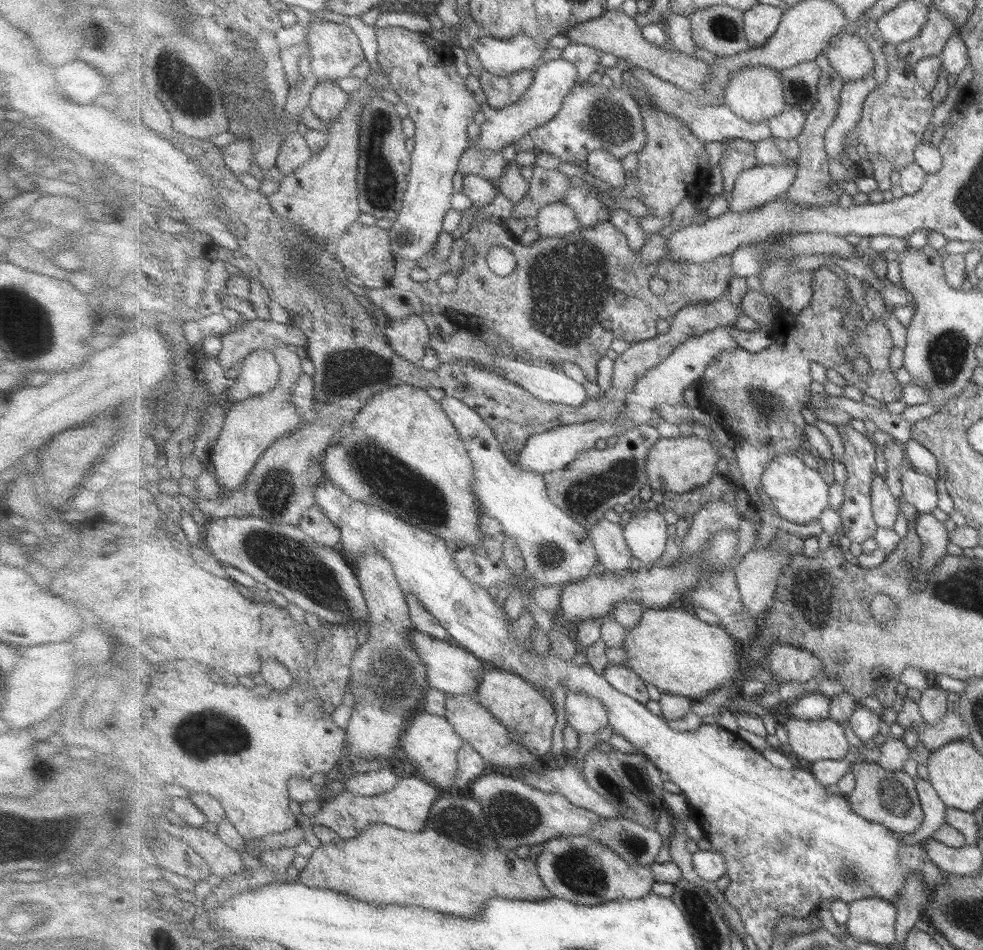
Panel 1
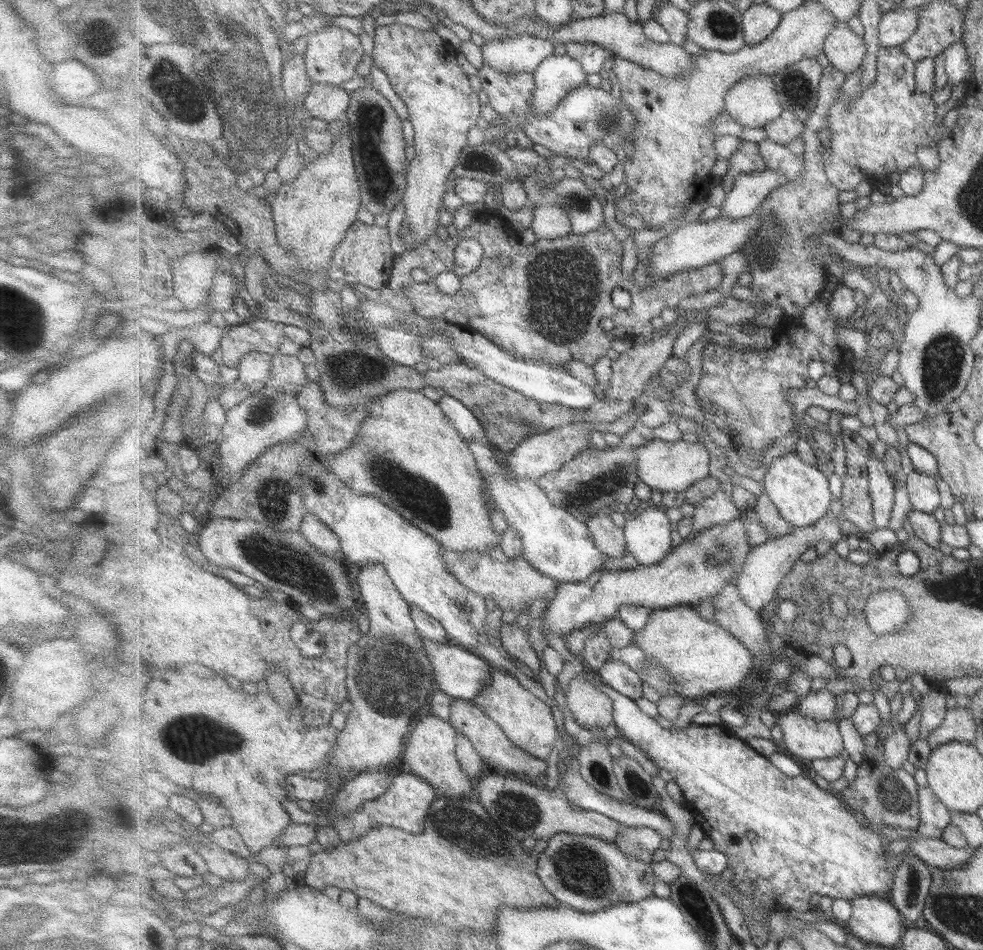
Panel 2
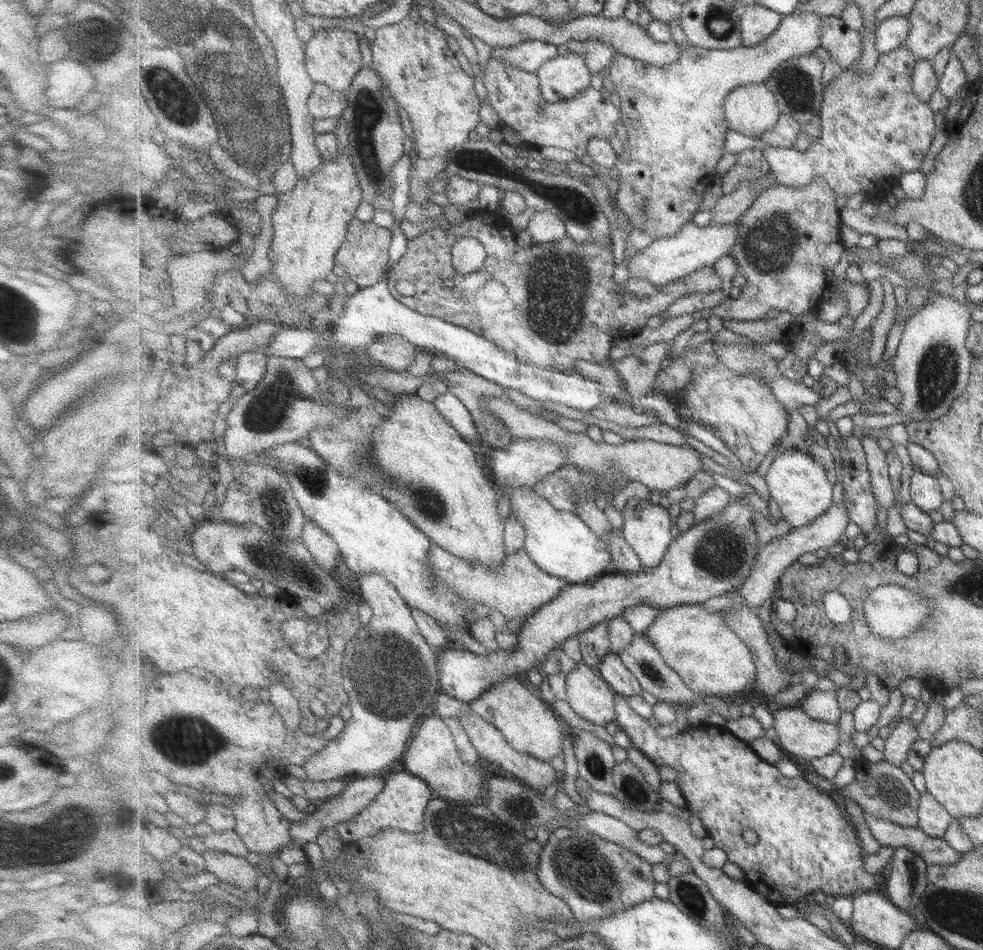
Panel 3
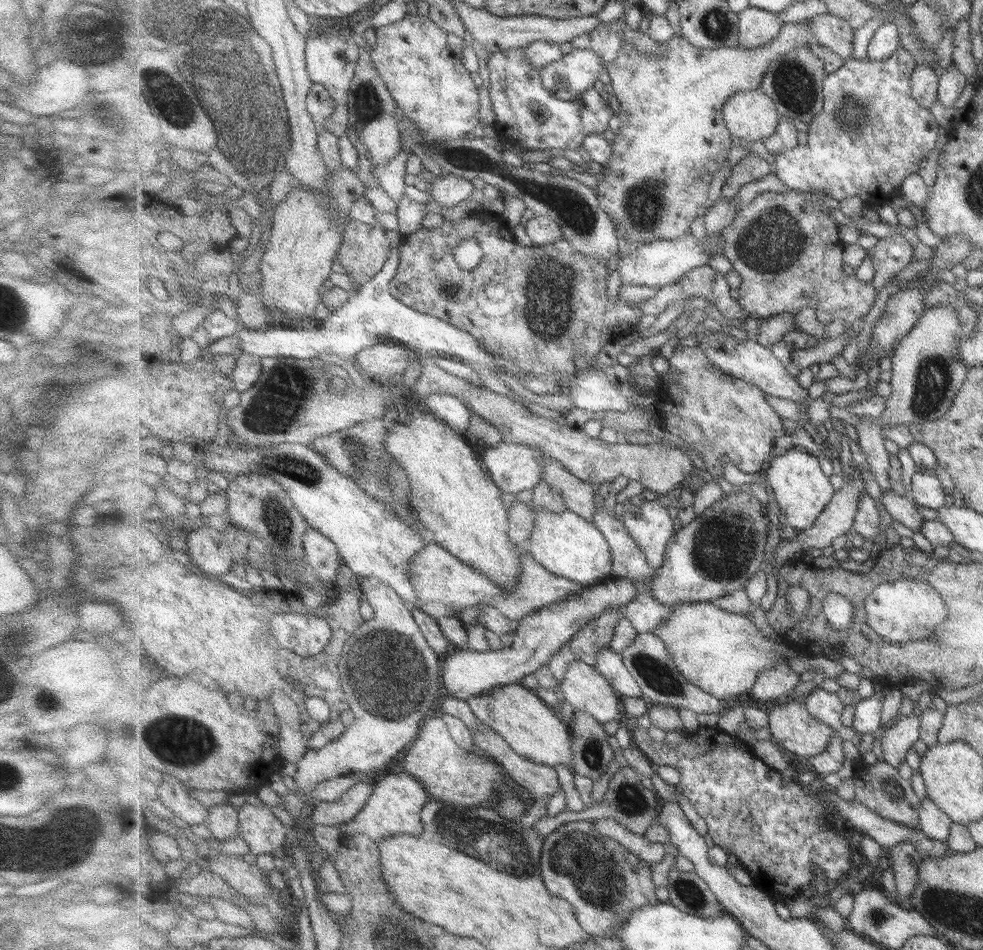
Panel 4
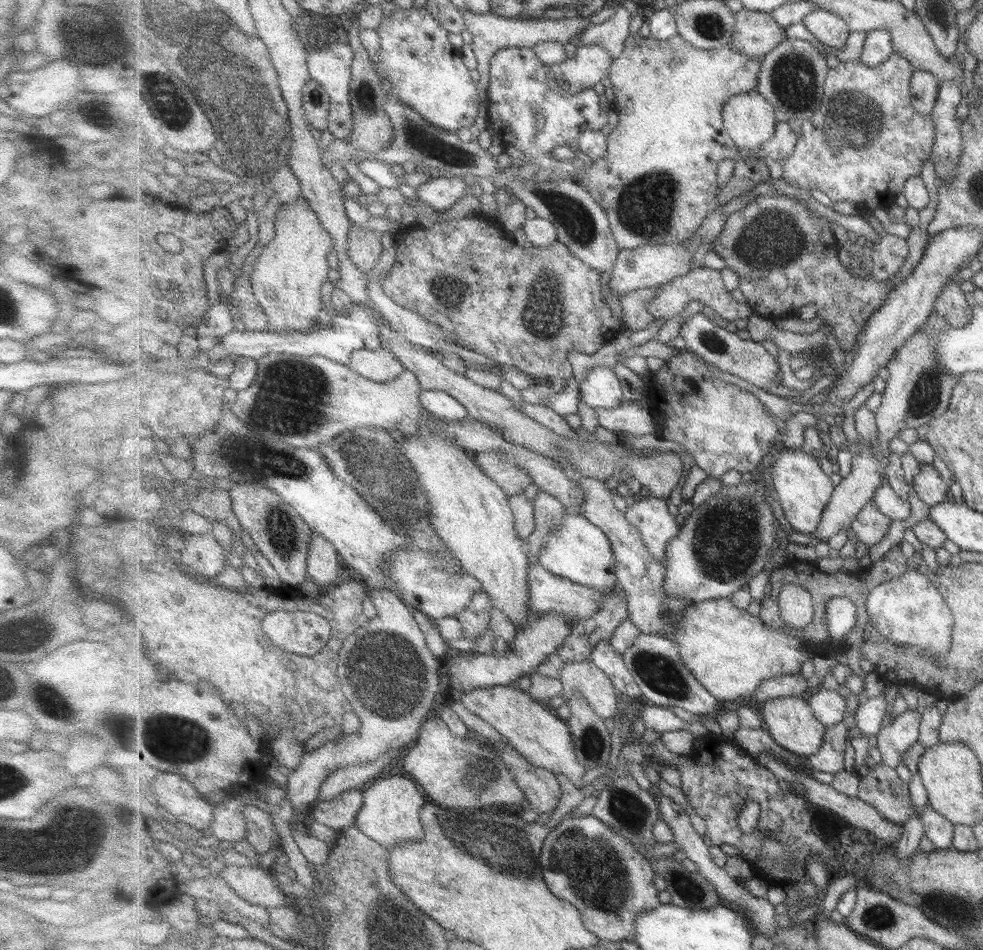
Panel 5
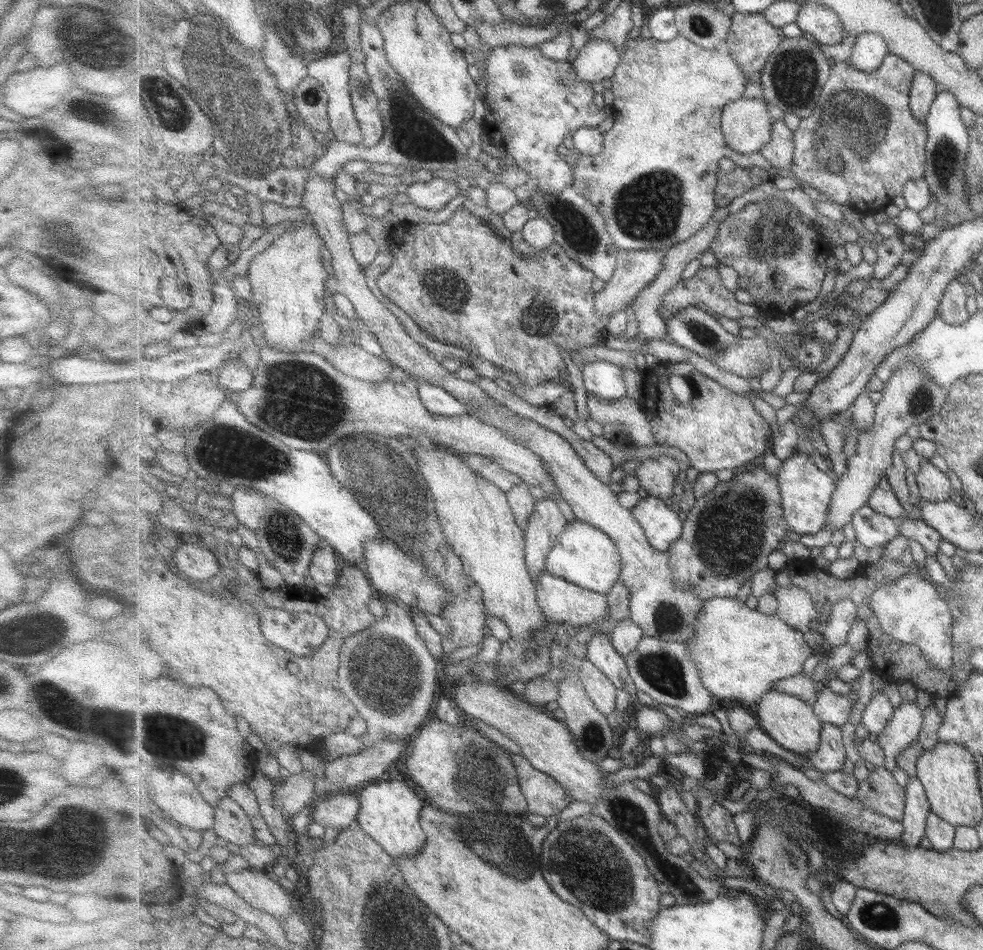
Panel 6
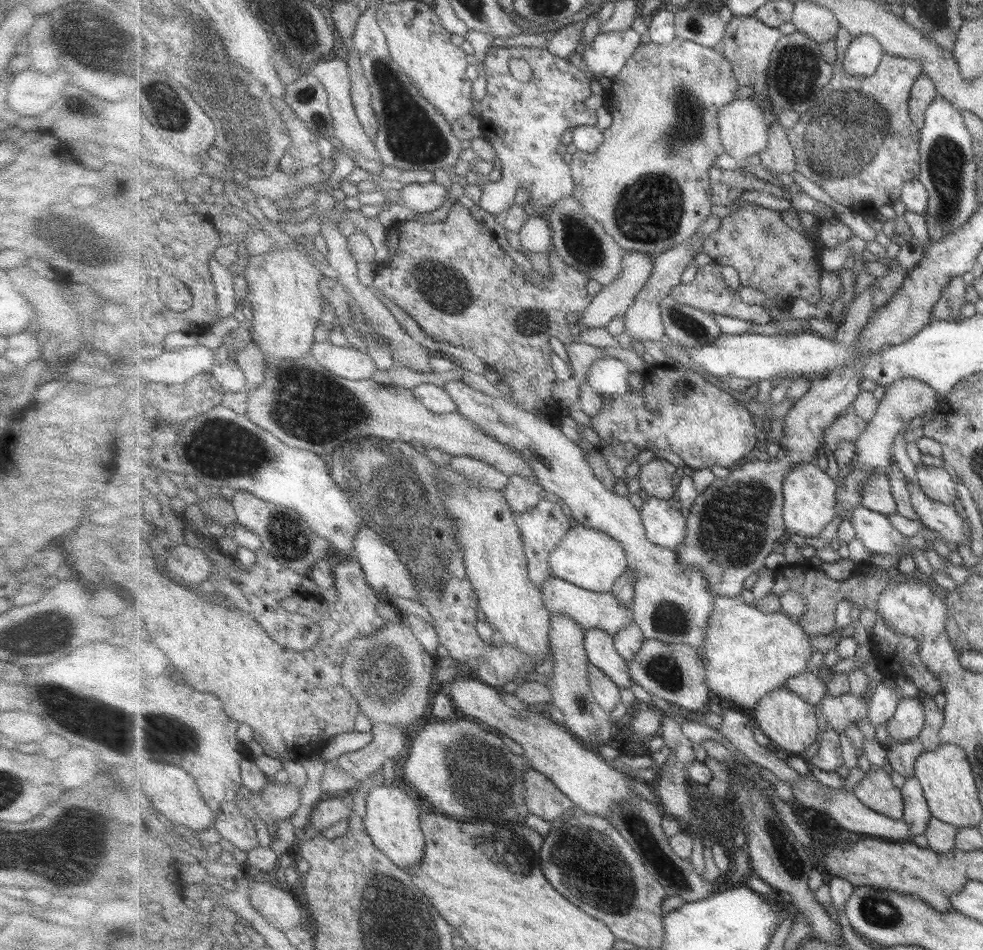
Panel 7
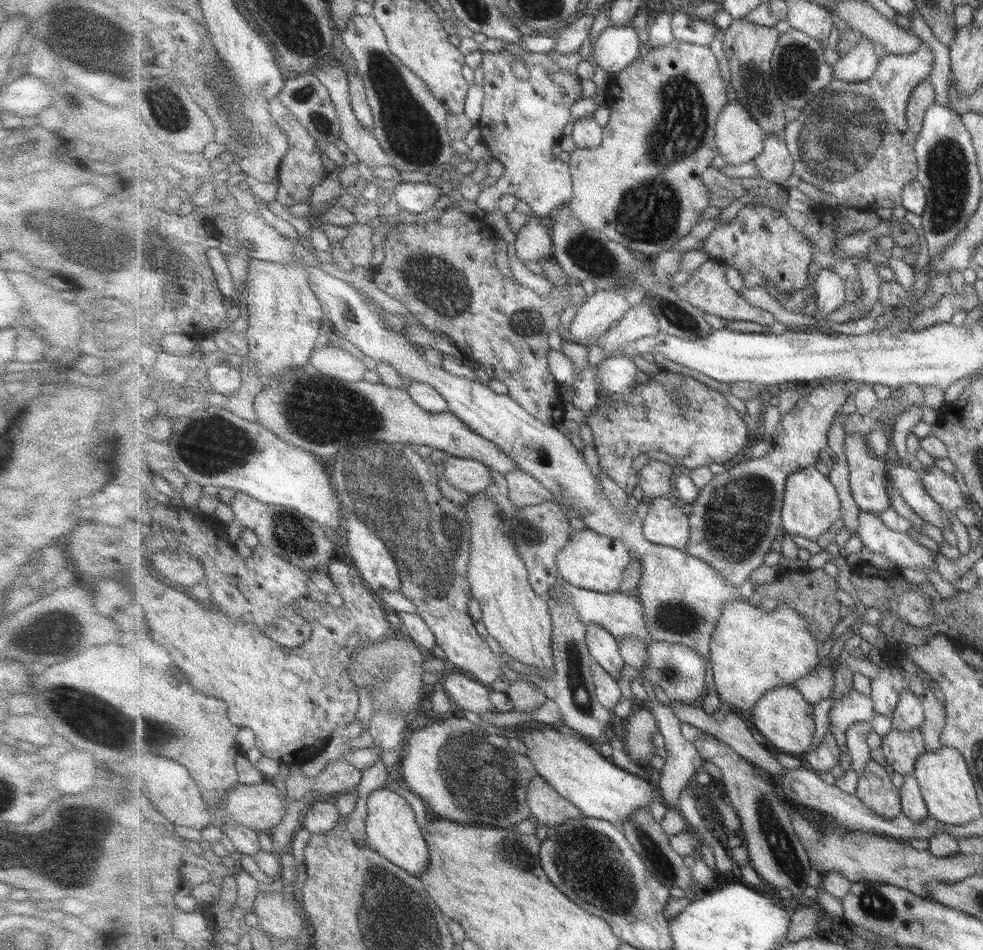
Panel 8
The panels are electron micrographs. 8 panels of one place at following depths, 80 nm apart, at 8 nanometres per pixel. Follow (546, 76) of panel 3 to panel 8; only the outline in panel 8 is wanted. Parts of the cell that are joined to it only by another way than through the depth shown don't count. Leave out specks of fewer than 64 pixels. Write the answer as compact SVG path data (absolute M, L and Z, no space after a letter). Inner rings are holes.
M609 24L597 37L590 62L612 77L638 59L641 44L637 29Z

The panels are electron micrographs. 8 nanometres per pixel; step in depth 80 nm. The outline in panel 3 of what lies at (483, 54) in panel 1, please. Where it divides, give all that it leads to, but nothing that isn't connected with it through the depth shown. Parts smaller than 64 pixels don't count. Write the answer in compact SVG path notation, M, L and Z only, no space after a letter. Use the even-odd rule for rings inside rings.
M542 40L523 41L518 45L502 49L491 48L492 58L499 58L509 66L515 66L518 67L519 70L525 70L533 74L535 74L548 60L555 58L557 55L559 55L559 48L554 44L548 43L547 41L543 42Z

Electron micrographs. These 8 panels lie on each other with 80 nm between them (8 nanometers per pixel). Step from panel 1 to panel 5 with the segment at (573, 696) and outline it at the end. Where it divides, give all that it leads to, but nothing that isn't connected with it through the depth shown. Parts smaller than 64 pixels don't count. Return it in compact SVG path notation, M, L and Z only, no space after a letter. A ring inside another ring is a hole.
M593 660L567 663L559 680L564 687L564 698L573 699L575 692L579 692L601 719L613 719L617 714L618 691L610 675Z

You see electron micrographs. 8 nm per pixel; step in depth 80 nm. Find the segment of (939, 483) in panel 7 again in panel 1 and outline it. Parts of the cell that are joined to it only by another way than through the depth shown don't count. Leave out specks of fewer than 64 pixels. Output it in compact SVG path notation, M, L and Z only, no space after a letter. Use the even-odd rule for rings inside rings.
M907 468L901 474L902 495L918 513L931 513L937 508L937 479L931 475Z

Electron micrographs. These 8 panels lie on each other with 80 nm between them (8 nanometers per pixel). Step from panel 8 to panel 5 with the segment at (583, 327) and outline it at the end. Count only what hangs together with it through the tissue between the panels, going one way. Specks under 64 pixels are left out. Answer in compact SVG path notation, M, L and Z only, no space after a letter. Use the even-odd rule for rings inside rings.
M684 242L673 244L673 246L647 245L633 250L621 249L608 285L611 292L617 296L625 295L632 290L659 289L678 277L690 273L689 268L693 266L693 262L695 262L695 256L689 250L685 250Z

